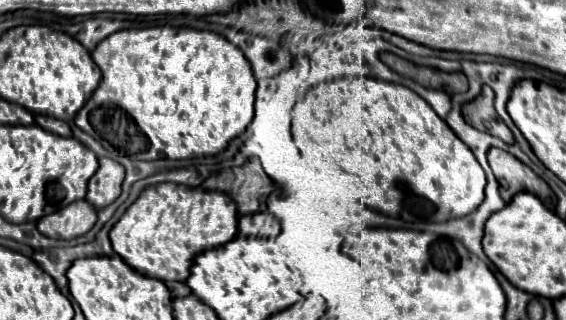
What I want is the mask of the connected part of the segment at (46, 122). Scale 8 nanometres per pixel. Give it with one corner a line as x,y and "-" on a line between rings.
38,114
38,116
34,116
34,118
36,118
36,124
42,126
44,130
48,130
48,132
54,132
54,134
58,134
58,136
72,136
70,126
68,126
66,122
62,122
62,120
56,120
56,118
44,116
44,114

